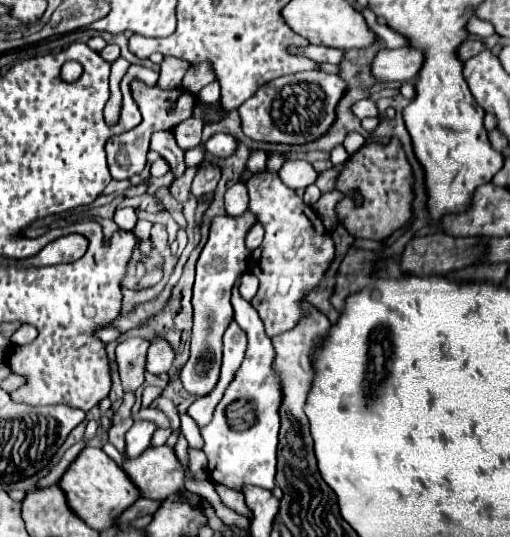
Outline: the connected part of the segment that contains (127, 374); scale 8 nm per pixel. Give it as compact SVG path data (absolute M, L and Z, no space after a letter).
M129 338L123 340L115 350L115 362L119 368L121 384L125 392L135 392L145 382L145 360L147 348L151 346L145 338Z

